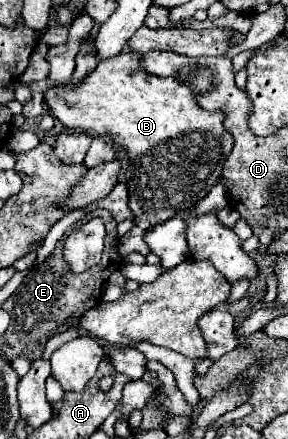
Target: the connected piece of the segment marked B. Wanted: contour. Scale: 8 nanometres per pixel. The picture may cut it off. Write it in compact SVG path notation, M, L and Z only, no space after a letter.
M129 51L99 61L95 71L77 85L51 85L43 97L49 111L67 129L81 129L91 135L117 135L117 143L121 141L119 145L127 153L129 167L125 171L125 183L129 191L129 209L133 211L133 229L119 241L121 257L131 251L147 255L149 247L143 241L143 233L201 201L221 175L223 161L233 145L231 135L227 137L227 131L223 129L223 117L219 117L219 113L199 107L193 89L183 85L177 77L155 77L143 73L139 69L139 57L139 53Z

